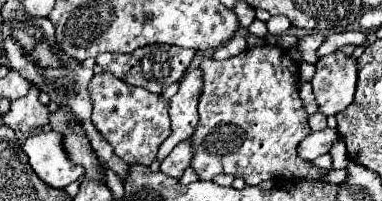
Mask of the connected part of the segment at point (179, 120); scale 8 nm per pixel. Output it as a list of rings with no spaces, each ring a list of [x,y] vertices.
[[[191,69],[179,83],[179,91],[171,97],[169,115],[173,121],[173,133],[162,143],[156,159],[162,162],[179,143],[193,135],[197,127],[197,103],[203,89],[201,69]]]

